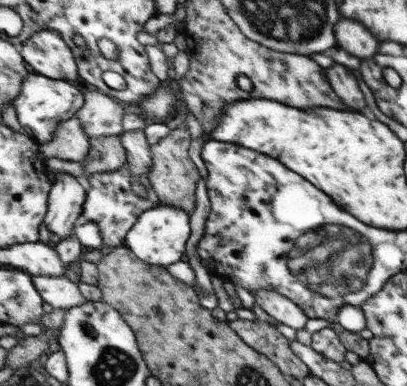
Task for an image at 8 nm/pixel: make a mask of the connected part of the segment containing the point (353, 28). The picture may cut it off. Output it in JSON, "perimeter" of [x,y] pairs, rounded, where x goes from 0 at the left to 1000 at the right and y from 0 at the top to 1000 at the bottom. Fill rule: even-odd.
{"perimeter":[[[855,47],[826,62],[826,104],[835,104],[830,119],[840,130],[860,135],[875,150],[904,150],[929,130],[929,109],[904,88],[904,78]]]}

